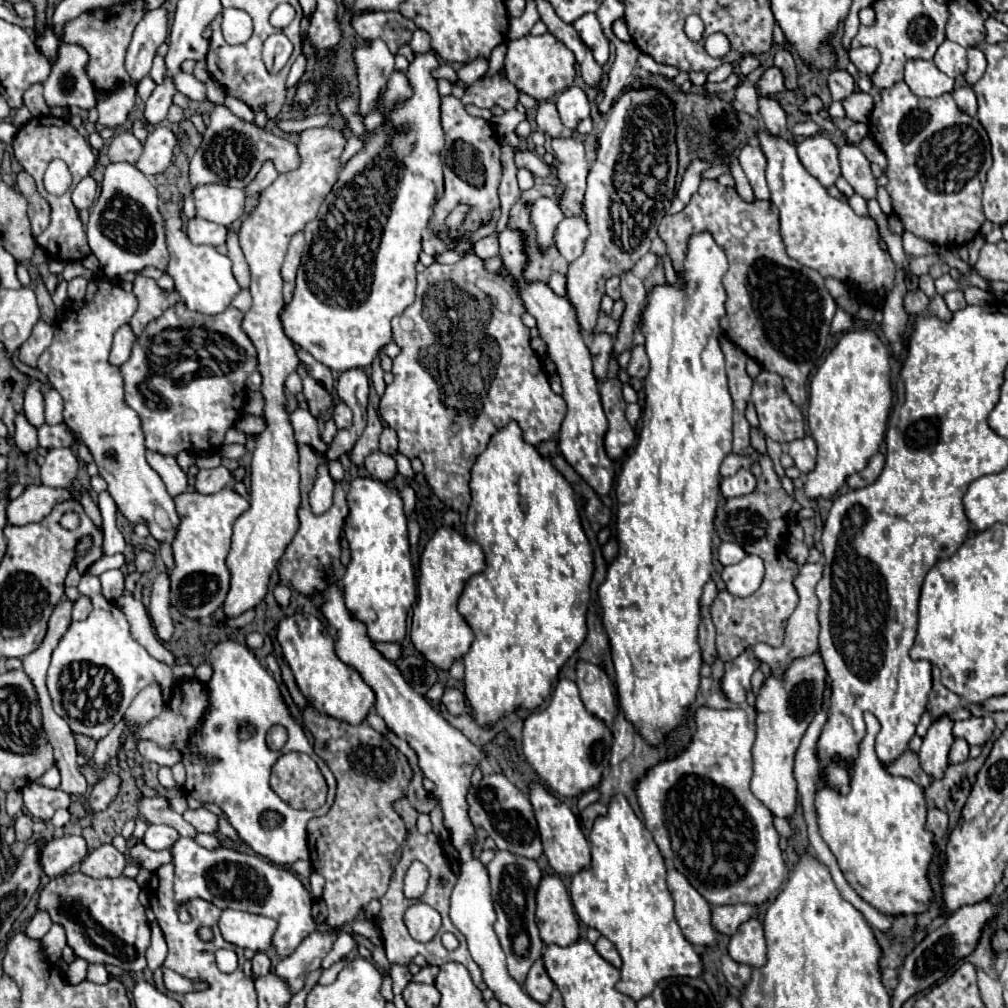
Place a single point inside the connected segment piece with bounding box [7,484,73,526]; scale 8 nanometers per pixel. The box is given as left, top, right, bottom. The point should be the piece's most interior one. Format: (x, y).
(35, 503)

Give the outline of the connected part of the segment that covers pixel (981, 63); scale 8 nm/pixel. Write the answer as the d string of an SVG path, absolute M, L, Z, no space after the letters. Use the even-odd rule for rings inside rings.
M977 46L967 48L967 58L969 58L969 70L965 72L965 78L969 84L975 84L983 76L987 60L985 60L985 54Z

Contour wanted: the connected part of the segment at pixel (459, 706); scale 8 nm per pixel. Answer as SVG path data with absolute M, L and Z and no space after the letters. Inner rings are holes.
M447 686L445 688L445 694L441 698L441 702L447 706L447 710L451 714L461 714L467 710L467 704L465 704L465 696L459 688L453 688L453 686Z

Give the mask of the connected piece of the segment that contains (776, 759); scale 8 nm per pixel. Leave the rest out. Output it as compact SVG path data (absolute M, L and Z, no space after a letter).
M819 652L811 656L803 656L793 660L789 670L785 672L785 680L777 680L771 676L757 696L757 740L753 744L753 776L751 776L751 792L757 800L763 802L765 808L771 810L777 818L791 818L799 804L797 780L793 776L795 752L801 744L801 738L811 724L817 708L823 700L827 670Z

